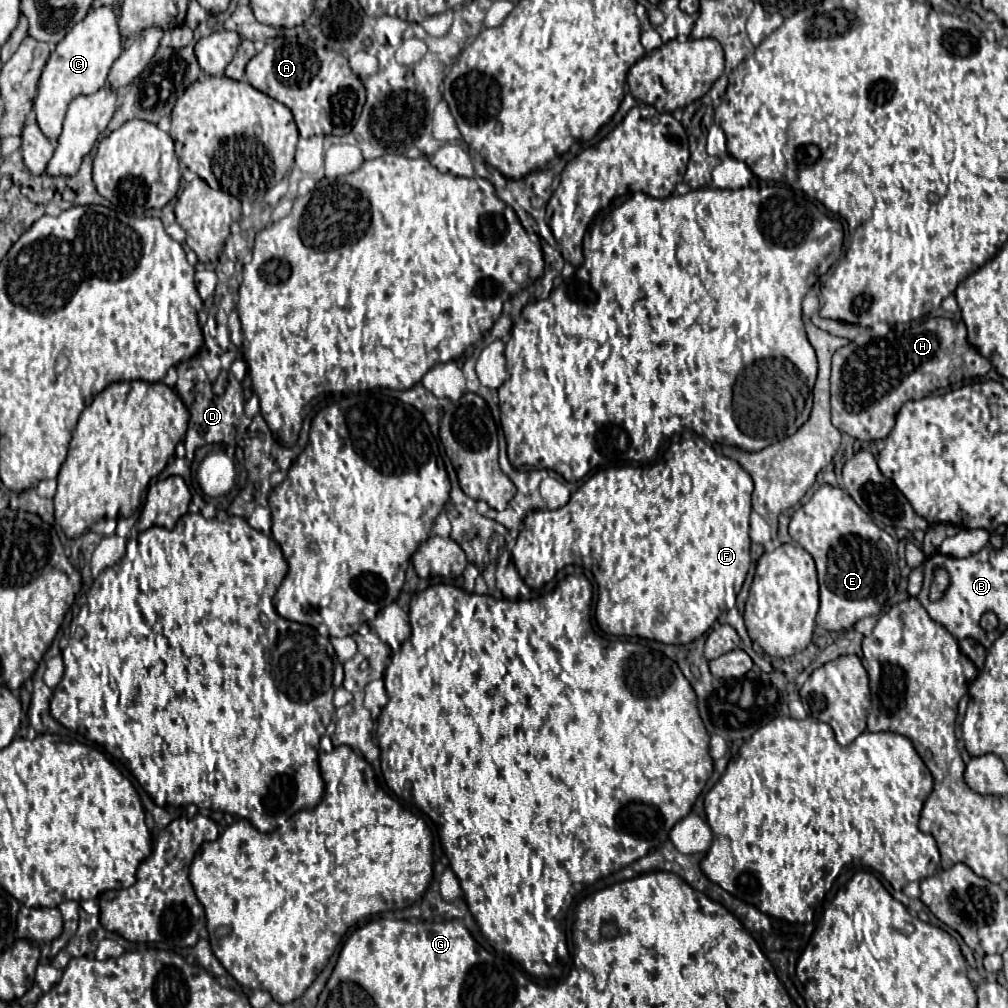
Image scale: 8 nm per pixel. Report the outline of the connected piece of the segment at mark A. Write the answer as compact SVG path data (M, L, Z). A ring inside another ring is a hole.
M285 35L275 37L273 43L265 45L265 49L247 63L245 81L251 83L261 93L265 93L265 95L277 99L279 103L283 103L285 107L289 107L295 117L301 137L329 135L329 133L337 135L337 137L347 135L353 129L353 125L357 123L361 109L365 105L365 99L367 99L367 89L365 89L363 81L351 71L345 55L327 51L327 49L317 49L315 45L303 45L297 41L297 37L285 37Z

